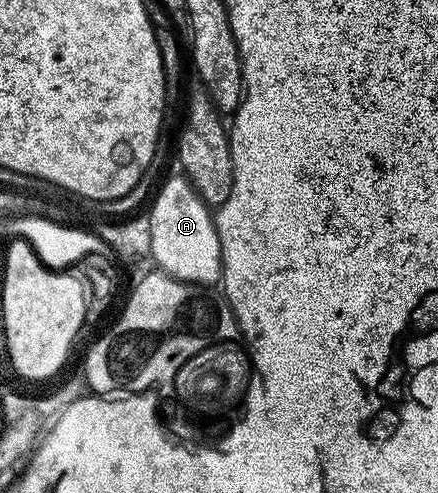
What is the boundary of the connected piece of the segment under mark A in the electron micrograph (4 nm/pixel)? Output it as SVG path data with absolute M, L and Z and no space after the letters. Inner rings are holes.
M177 173L161 187L152 200L153 208L147 212L151 225L151 249L149 255L156 266L173 279L184 283L205 285L217 278L219 237L214 212L197 196L184 174Z

